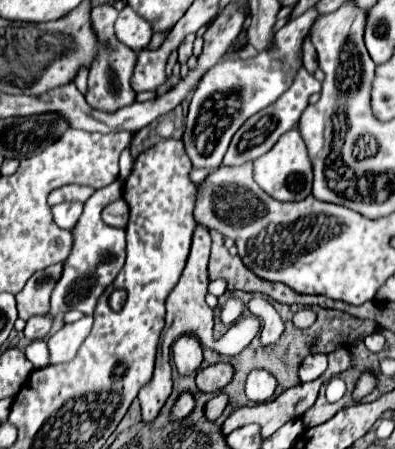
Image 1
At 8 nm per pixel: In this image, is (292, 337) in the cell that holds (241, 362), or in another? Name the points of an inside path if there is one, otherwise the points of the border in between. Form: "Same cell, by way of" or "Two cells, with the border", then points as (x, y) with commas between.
Same cell, by way of (248, 361)

